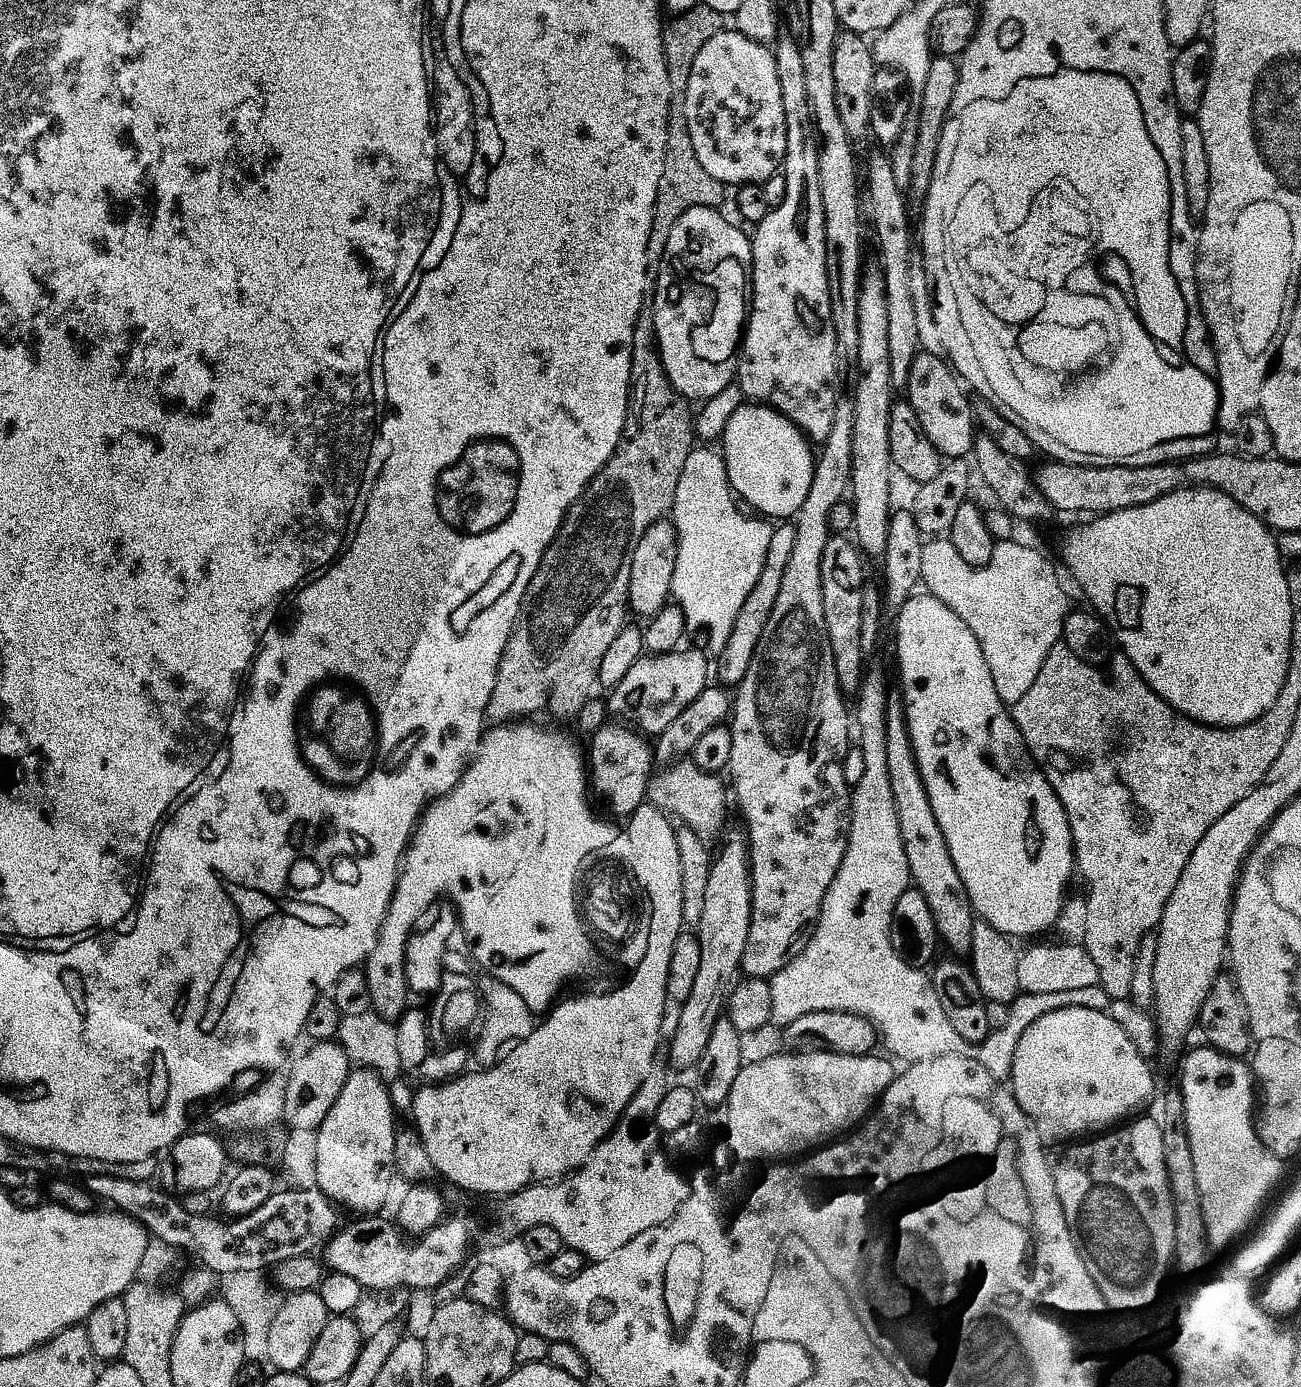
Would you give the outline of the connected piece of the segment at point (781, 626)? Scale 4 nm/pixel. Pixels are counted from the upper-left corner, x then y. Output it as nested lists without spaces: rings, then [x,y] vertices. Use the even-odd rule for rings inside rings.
[[[841,395],[837,399],[834,426],[830,426],[830,438],[826,438],[819,449],[810,494],[794,517],[794,552],[790,554],[786,574],[782,574],[782,590],[778,594],[774,614],[770,614],[766,622],[764,637],[762,642],[758,642],[758,650],[750,662],[746,678],[734,692],[730,717],[733,749],[727,771],[732,772],[730,788],[732,792],[736,791],[734,804],[740,807],[744,824],[748,827],[746,839],[751,855],[752,921],[742,972],[753,980],[768,980],[776,976],[797,955],[798,949],[805,943],[806,933],[820,919],[824,899],[848,849],[852,798],[850,785],[844,777],[844,754],[850,747],[850,708],[848,712],[844,705],[846,698],[839,686],[826,618],[823,617],[822,562],[830,539],[828,523],[832,520],[832,511],[843,502],[844,496],[846,500],[850,492],[855,410],[855,395]]]

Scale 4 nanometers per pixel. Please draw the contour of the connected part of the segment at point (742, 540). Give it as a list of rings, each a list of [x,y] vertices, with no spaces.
[[[697,447],[693,449],[689,454],[688,460],[686,460],[686,466],[682,472],[682,482],[677,488],[675,494],[675,502],[670,511],[670,516],[673,521],[674,527],[676,527],[676,540],[677,540],[677,558],[675,560],[675,570],[673,576],[672,593],[675,603],[683,610],[683,614],[686,620],[686,627],[689,631],[704,630],[708,635],[708,644],[713,648],[713,653],[719,654],[726,646],[726,642],[730,638],[730,634],[734,630],[734,622],[737,621],[738,614],[742,610],[742,606],[745,605],[746,600],[750,596],[750,591],[754,590],[754,585],[758,582],[758,578],[761,577],[762,568],[766,562],[766,551],[770,548],[770,538],[772,537],[773,527],[763,519],[760,518],[744,518],[741,512],[738,510],[736,504],[736,498],[733,490],[730,486],[730,482],[727,476],[727,468],[725,466],[724,457],[719,451],[712,451],[706,448]]]

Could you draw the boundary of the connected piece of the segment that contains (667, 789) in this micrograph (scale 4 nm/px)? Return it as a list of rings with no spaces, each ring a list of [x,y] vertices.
[[[690,760],[673,765],[669,771],[668,778],[657,777],[651,783],[648,790],[649,803],[694,830],[705,842],[712,842],[726,822],[727,804],[730,804],[725,783],[723,786],[719,777],[702,771]]]

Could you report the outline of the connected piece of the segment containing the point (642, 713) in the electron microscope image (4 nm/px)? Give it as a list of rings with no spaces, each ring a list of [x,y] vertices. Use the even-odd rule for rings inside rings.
[[[677,650],[669,654],[649,655],[640,658],[638,663],[630,668],[629,674],[619,683],[616,689],[611,691],[611,710],[638,729],[643,735],[650,738],[658,738],[665,730],[676,722],[683,712],[701,696],[708,687],[708,676],[710,680],[710,662],[708,664],[705,656],[696,650]]]

